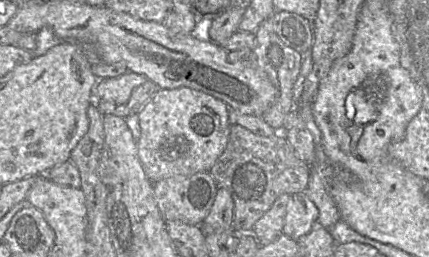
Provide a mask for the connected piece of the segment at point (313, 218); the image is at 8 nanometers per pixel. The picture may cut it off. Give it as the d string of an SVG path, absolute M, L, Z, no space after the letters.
M306 192L290 195L283 234L297 241L310 232L318 219L318 210Z

